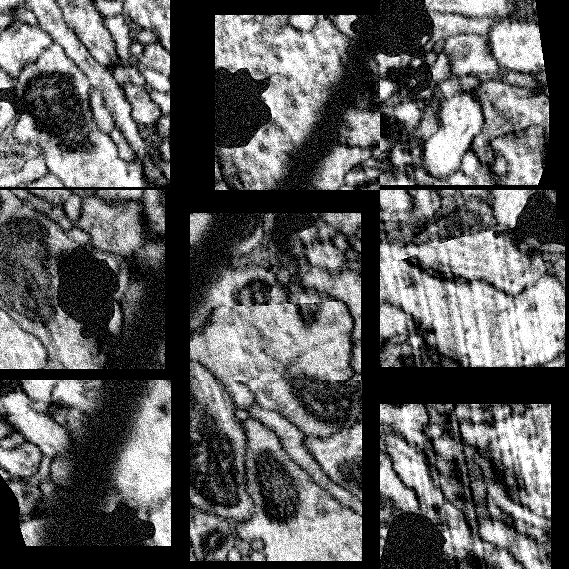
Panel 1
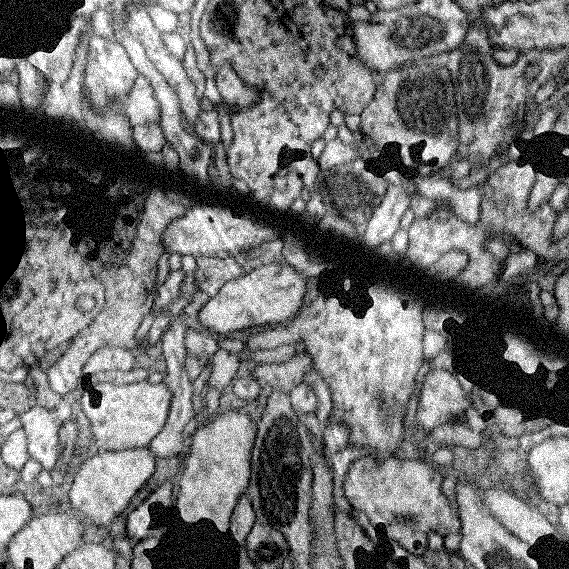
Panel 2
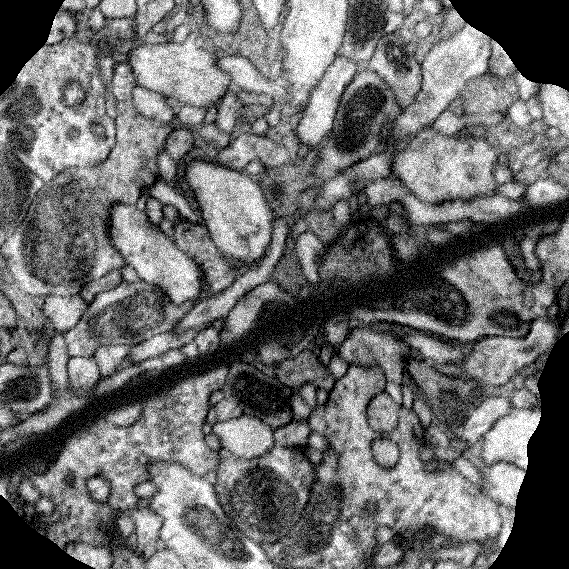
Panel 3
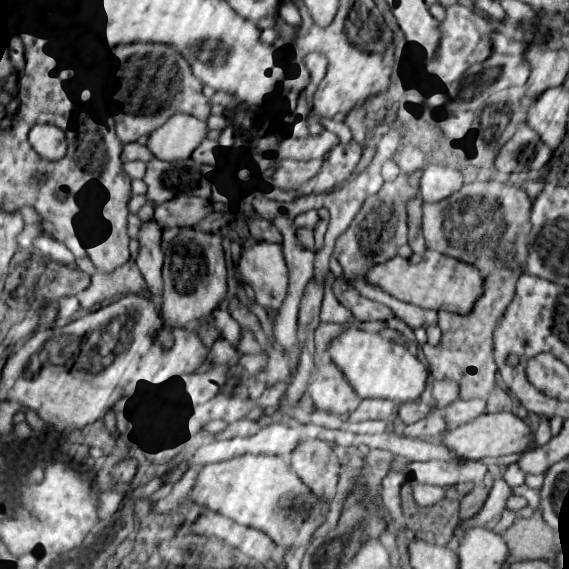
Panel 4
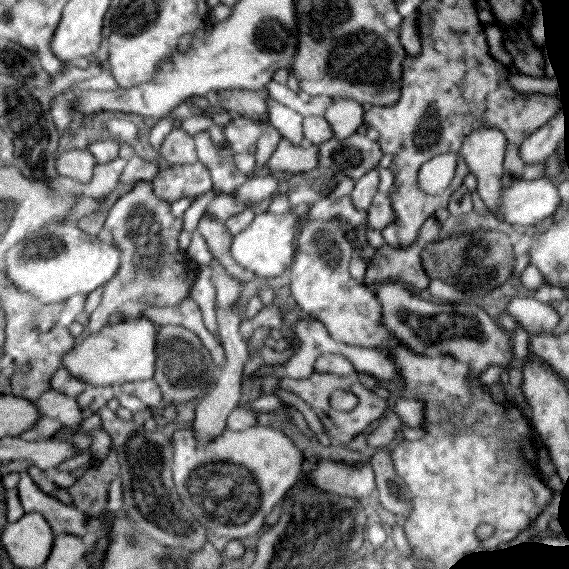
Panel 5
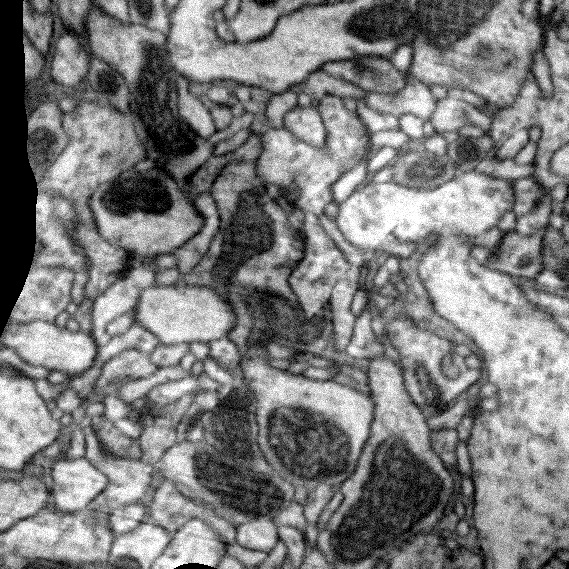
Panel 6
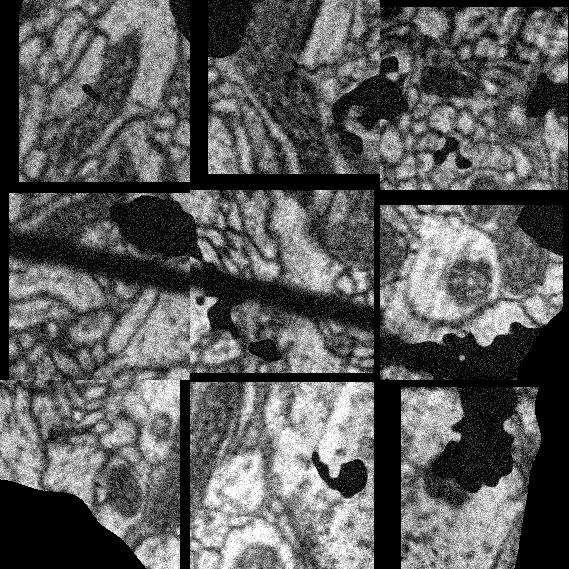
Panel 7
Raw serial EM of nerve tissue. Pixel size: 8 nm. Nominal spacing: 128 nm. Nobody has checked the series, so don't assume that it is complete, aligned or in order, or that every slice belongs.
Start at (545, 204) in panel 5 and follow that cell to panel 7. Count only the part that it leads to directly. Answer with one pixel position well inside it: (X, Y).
(159, 390)

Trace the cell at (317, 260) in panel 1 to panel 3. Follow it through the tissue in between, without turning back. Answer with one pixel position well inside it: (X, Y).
(439, 351)

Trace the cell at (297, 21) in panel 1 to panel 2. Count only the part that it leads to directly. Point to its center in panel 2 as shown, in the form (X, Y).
(337, 0)

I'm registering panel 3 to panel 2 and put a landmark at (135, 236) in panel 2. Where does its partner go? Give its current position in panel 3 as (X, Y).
(107, 212)

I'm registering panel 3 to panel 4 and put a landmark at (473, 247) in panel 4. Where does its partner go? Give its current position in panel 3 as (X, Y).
(68, 236)

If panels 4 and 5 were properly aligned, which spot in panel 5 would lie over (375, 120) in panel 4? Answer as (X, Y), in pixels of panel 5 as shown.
(140, 99)

